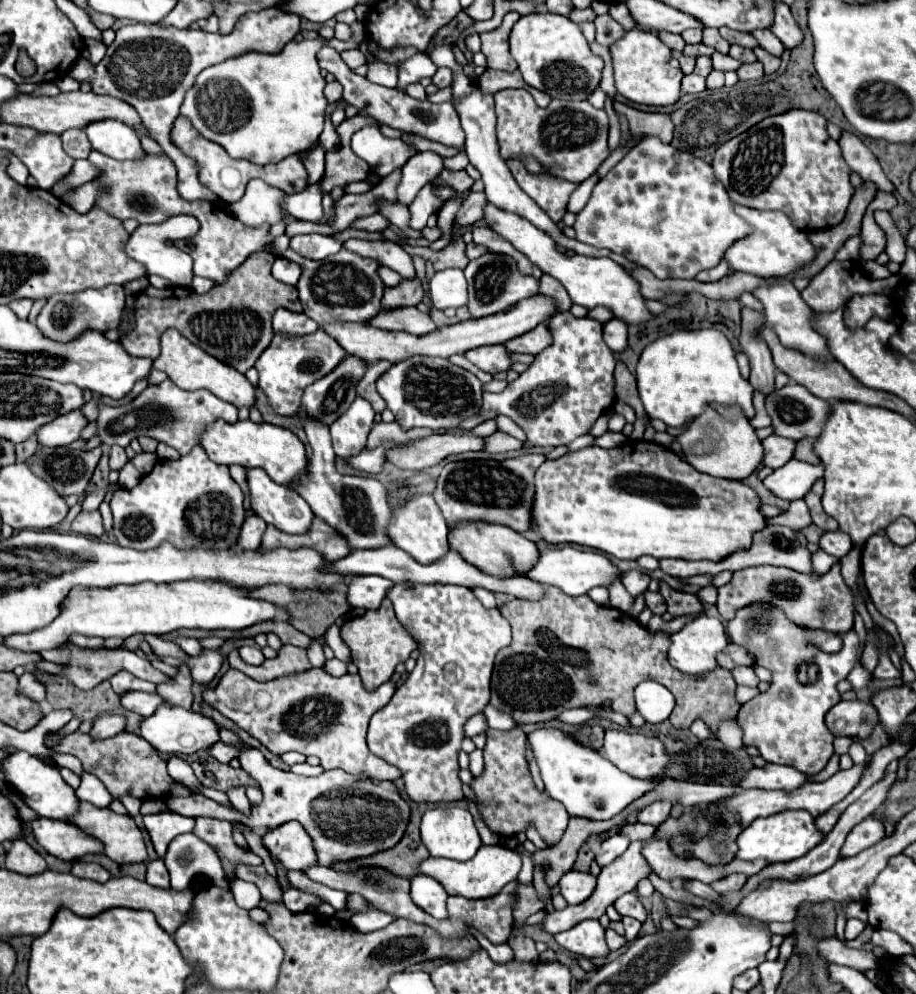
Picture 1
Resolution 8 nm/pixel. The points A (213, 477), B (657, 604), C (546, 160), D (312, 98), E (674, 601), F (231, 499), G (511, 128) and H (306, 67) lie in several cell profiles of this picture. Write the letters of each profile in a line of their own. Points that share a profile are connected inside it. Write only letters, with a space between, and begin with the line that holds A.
A F
B
C G
D H
E

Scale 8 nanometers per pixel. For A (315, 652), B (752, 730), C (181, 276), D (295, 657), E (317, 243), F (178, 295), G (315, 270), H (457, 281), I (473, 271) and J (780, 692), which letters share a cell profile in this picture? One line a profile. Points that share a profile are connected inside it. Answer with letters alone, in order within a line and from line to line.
A
B J
C
D
E
F
G
H
I

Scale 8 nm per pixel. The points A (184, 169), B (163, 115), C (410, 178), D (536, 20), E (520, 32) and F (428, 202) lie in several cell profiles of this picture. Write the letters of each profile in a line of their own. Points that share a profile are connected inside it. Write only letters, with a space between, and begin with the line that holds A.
A B
C
D E
F

